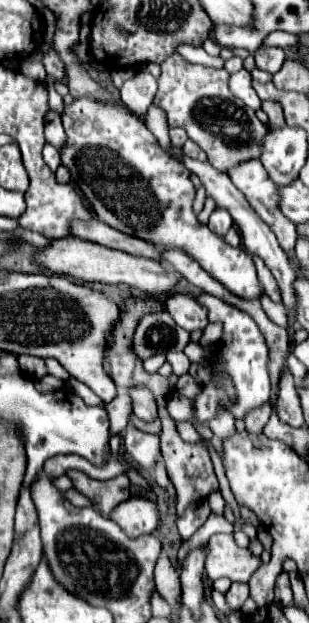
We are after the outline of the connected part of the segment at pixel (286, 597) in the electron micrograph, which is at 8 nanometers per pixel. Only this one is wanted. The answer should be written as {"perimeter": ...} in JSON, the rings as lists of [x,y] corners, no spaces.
{"perimeter":[[[282,571],[276,579],[276,603],[284,605],[284,607],[292,603],[292,589],[290,589],[290,581],[288,581],[286,571]]]}

